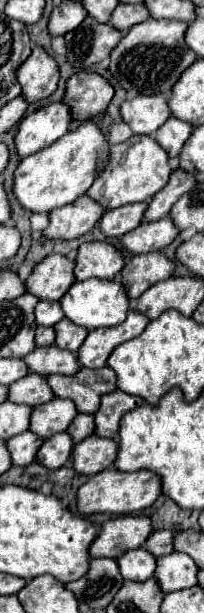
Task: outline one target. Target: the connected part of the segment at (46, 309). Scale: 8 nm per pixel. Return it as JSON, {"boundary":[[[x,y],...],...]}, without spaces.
{"boundary":[[[38,302],[34,308],[34,318],[38,326],[54,326],[64,318],[60,302]]]}

